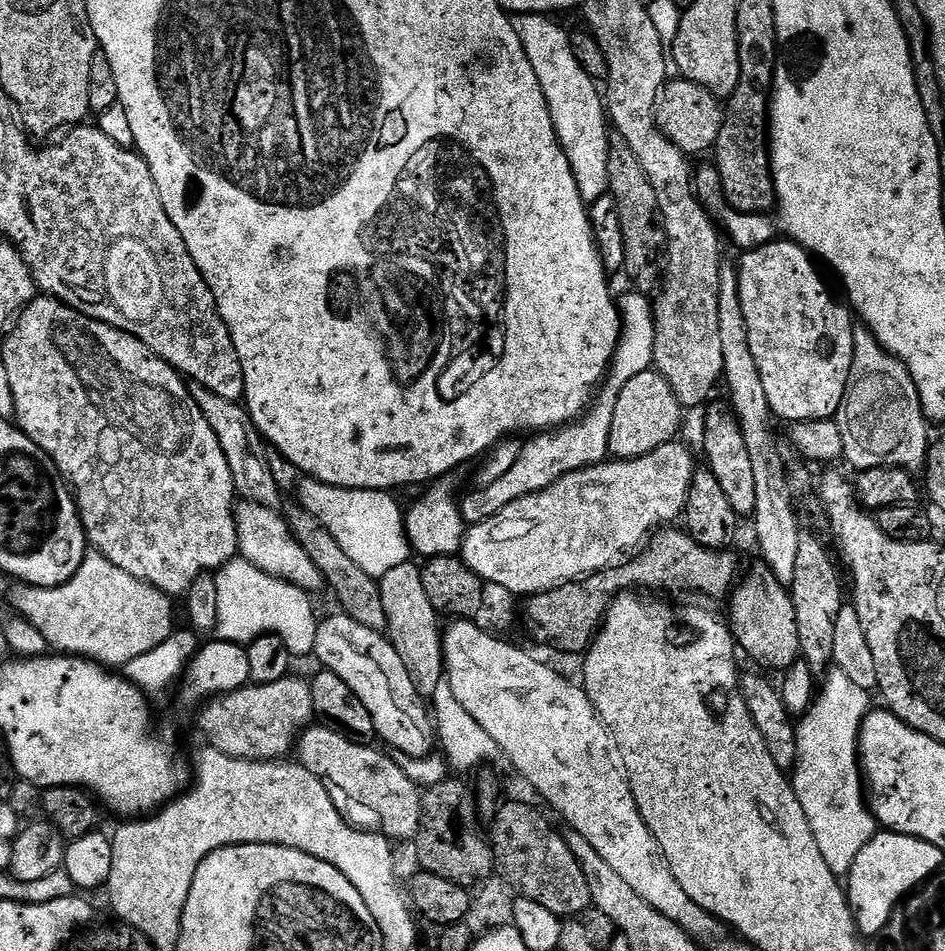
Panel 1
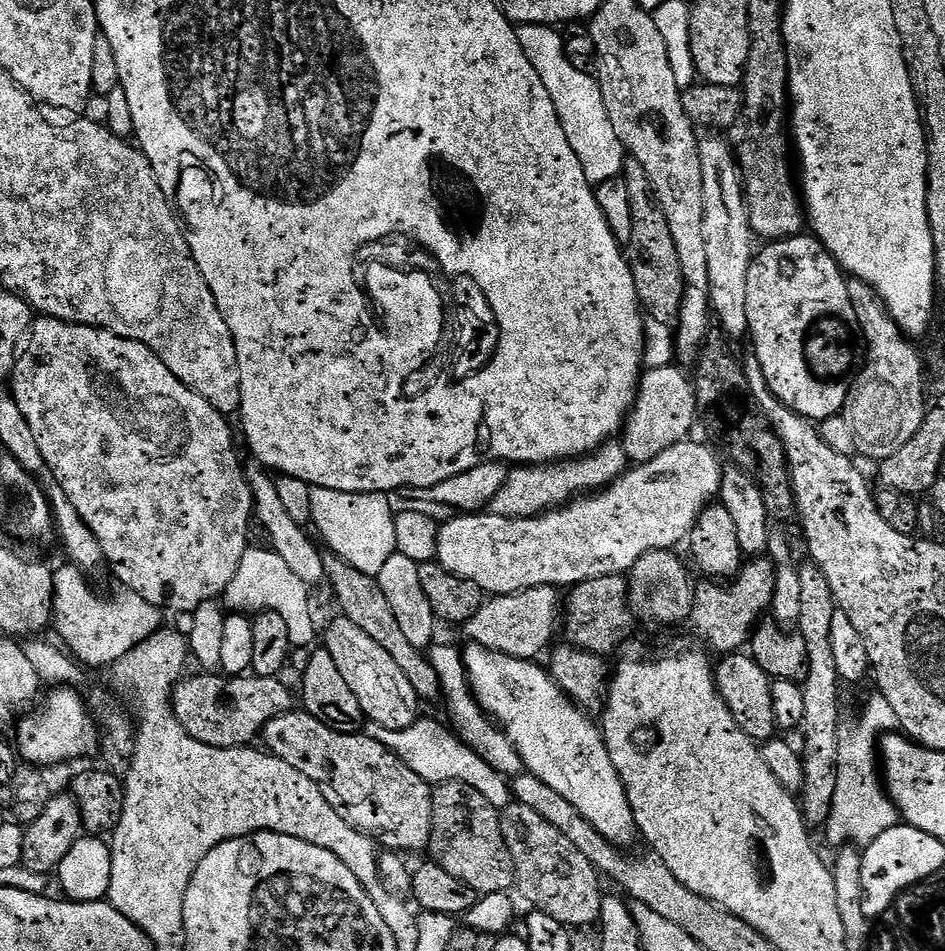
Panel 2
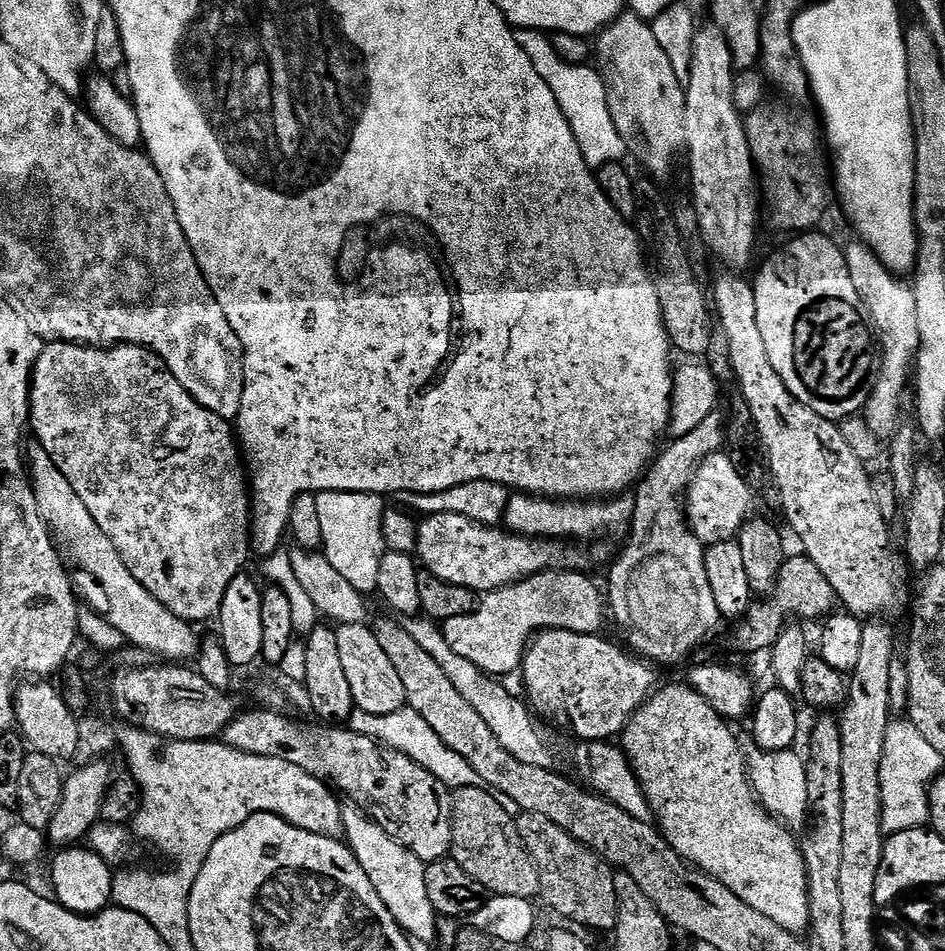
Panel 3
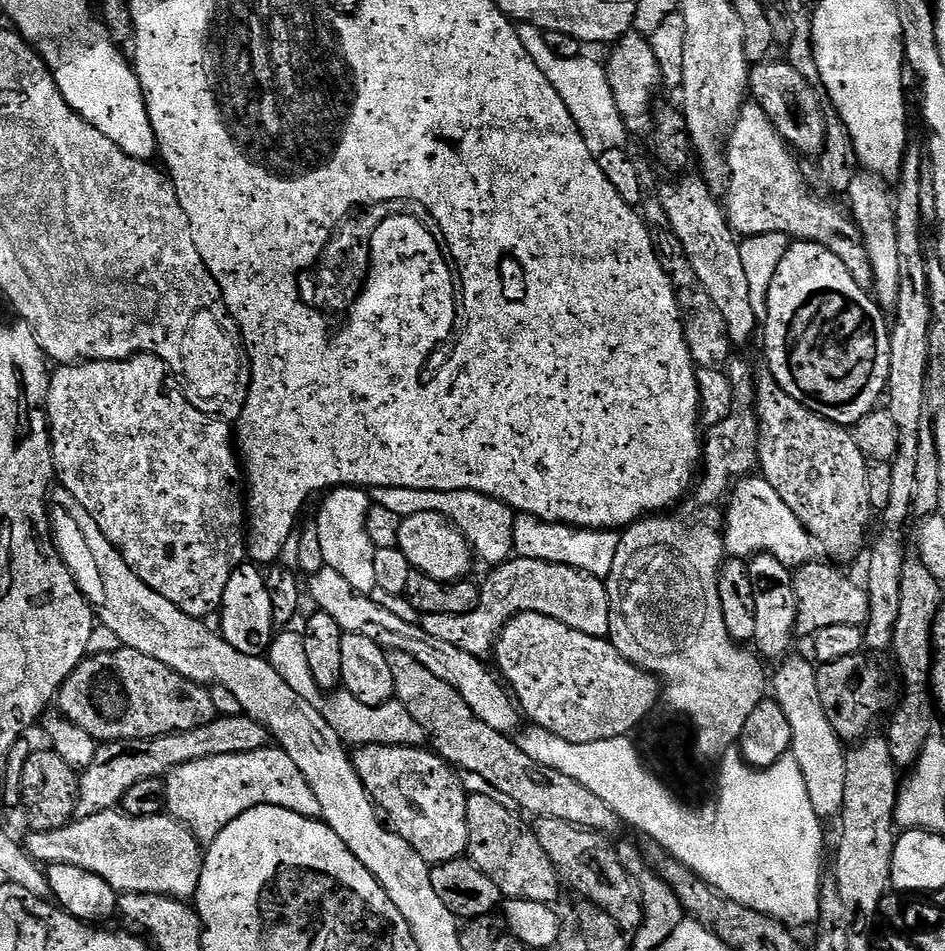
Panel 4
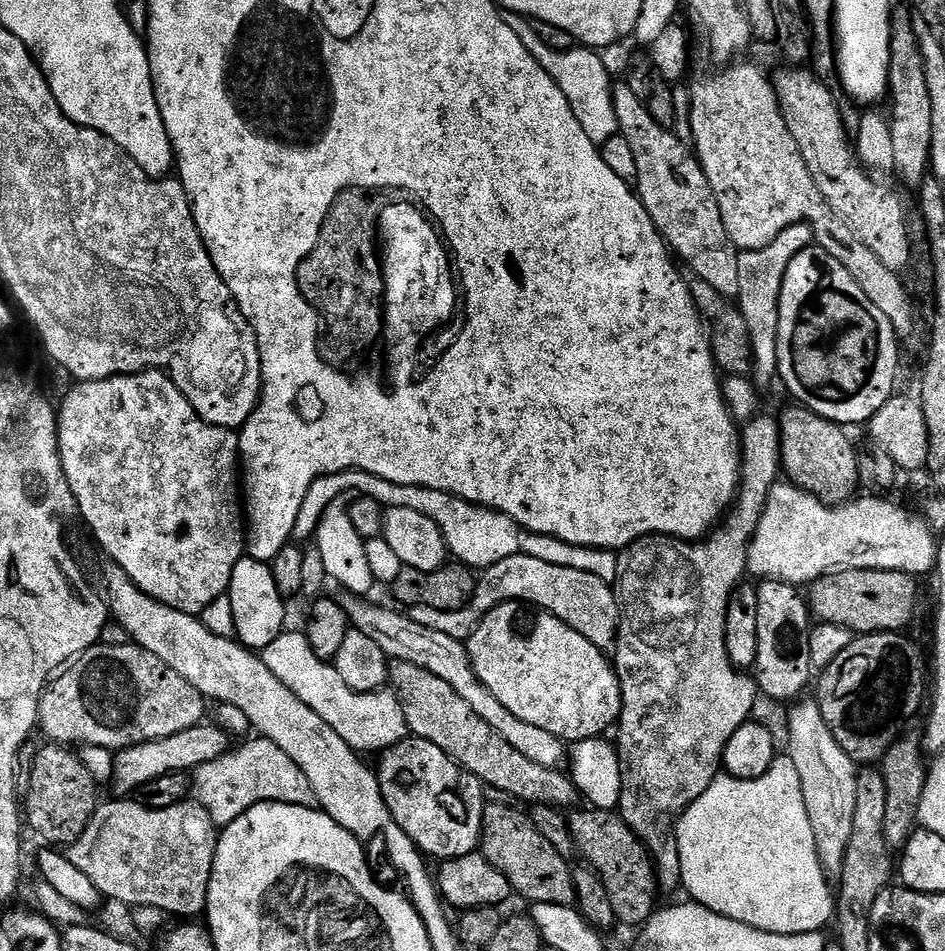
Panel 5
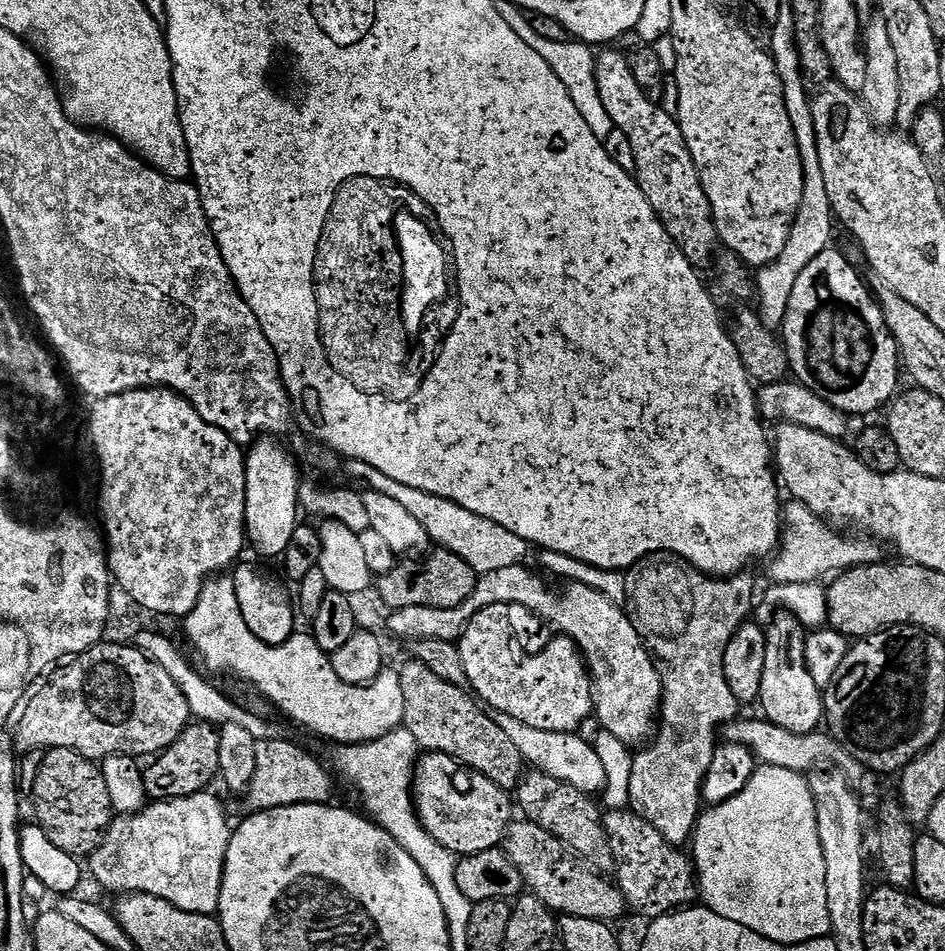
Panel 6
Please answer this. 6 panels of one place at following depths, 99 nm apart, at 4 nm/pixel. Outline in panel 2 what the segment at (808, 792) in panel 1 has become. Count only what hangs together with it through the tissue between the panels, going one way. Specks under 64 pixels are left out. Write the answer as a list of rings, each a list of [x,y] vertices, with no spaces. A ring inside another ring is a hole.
[[[873,696],[868,709],[853,726],[852,733],[849,736],[847,733],[840,742],[836,767],[838,784],[834,790],[832,818],[826,825],[827,831],[832,831],[832,840],[836,846],[844,846],[849,842],[856,846],[866,846],[874,842],[878,834],[895,828],[902,820],[900,810],[892,803],[878,771],[878,741],[882,734],[891,733],[897,727],[896,715],[894,710],[890,710],[884,696]]]

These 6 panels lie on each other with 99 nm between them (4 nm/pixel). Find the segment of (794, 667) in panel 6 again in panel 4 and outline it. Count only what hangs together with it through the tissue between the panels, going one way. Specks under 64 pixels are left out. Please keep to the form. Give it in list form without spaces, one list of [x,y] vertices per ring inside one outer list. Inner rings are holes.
[[[766,552],[747,561],[750,586],[754,586],[754,618],[758,618],[758,630],[754,648],[761,657],[780,662],[793,651],[792,640],[796,636],[796,595],[792,578],[793,569]]]

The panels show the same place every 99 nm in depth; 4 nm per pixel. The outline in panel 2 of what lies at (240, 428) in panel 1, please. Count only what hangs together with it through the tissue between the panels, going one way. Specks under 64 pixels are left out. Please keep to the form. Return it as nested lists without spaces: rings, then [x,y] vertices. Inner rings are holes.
[[[255,462],[247,465],[248,485],[252,491],[252,503],[254,505],[254,516],[262,527],[268,531],[268,536],[272,539],[271,551],[277,552],[286,561],[286,566],[290,566],[293,574],[298,574],[302,583],[309,586],[315,584],[323,585],[326,577],[324,574],[324,552],[316,549],[317,541],[307,536],[305,529],[294,518],[290,518],[290,513],[285,509],[281,495],[278,494],[276,485],[277,477],[262,464]]]

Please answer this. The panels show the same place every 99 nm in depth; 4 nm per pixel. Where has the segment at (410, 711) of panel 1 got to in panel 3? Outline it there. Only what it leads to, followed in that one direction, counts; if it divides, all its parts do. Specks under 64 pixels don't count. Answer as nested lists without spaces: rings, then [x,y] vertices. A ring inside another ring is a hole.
[[[367,623],[341,624],[336,628],[338,655],[342,658],[342,667],[346,669],[346,679],[350,682],[350,694],[356,708],[366,714],[394,714],[407,705],[406,690],[402,678],[398,678],[390,658],[378,646],[375,631]]]

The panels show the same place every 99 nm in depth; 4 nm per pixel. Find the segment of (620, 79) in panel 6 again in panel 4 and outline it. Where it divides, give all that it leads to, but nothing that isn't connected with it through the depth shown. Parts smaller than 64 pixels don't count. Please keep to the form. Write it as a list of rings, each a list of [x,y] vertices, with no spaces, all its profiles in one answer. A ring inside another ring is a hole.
[[[684,174],[673,179],[676,180],[673,184],[662,185],[658,199],[668,219],[668,228],[678,238],[678,242],[682,242],[682,250],[686,250],[690,266],[694,266],[694,274],[698,278],[698,282],[702,282],[706,294],[710,294],[710,302],[714,302],[714,306],[718,306],[722,318],[726,318],[726,330],[733,345],[748,344],[755,332],[757,335],[758,321],[754,314],[754,306],[750,306],[750,286],[746,283],[746,273],[742,267],[742,254],[740,253],[738,237],[728,224],[725,209],[721,203],[719,206],[715,198],[712,197],[713,189],[708,181],[704,179],[703,175],[692,175]]]

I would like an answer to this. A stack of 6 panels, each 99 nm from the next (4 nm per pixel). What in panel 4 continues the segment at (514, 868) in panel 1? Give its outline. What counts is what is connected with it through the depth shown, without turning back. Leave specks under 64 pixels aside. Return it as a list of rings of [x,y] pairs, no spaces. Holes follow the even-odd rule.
[[[558,818],[537,819],[534,831],[538,842],[542,842],[542,850],[556,867],[565,889],[573,888],[577,897],[589,900],[618,922],[625,933],[635,933],[644,917],[644,907],[640,904],[633,877],[620,865],[616,857],[616,848],[607,835],[591,832],[589,828],[577,828],[570,822],[562,822]]]

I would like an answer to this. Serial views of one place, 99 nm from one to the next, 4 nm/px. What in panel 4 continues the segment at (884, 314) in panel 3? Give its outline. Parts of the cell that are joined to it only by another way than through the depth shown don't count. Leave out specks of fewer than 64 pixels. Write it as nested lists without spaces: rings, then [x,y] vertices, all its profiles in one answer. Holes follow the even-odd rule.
[[[857,174],[850,182],[846,196],[852,199],[850,219],[859,228],[866,254],[870,254],[872,288],[874,299],[885,310],[895,309],[900,289],[900,267],[898,266],[898,238],[896,237],[896,210],[893,197],[886,189],[885,181],[872,174]]]

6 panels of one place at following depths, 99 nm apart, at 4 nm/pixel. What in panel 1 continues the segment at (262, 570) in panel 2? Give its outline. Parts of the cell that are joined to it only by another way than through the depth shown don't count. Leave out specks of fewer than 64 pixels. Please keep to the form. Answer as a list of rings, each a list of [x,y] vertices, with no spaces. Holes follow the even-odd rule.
[[[237,558],[228,564],[223,564],[215,573],[218,588],[218,618],[215,635],[219,639],[227,640],[229,644],[250,645],[260,636],[280,636],[282,642],[293,654],[293,657],[311,657],[316,651],[316,625],[318,615],[312,609],[313,597],[304,592],[298,586],[294,586],[285,580],[279,580],[277,576],[266,574],[258,570],[249,560]]]

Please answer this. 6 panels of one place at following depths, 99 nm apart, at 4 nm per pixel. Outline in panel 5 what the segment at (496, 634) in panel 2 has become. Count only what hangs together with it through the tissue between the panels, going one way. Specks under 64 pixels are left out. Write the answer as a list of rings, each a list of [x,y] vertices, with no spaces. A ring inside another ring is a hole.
[[[526,555],[511,556],[503,562],[483,569],[479,577],[476,593],[471,602],[464,608],[453,612],[434,610],[431,606],[418,606],[407,609],[406,615],[421,626],[430,630],[438,630],[442,634],[450,634],[450,638],[467,641],[468,637],[480,624],[481,618],[490,614],[494,606],[514,600],[521,605],[533,604],[536,610],[548,612],[554,618],[566,622],[582,638],[590,638],[594,646],[608,650],[616,643],[616,631],[620,625],[620,605],[613,585],[602,582],[602,578],[594,578],[594,574],[586,574],[586,570],[570,570],[570,566],[554,566],[551,562],[542,562],[539,558]]]

